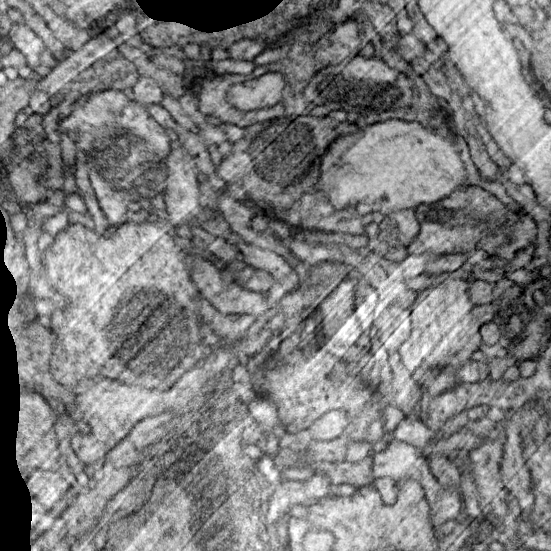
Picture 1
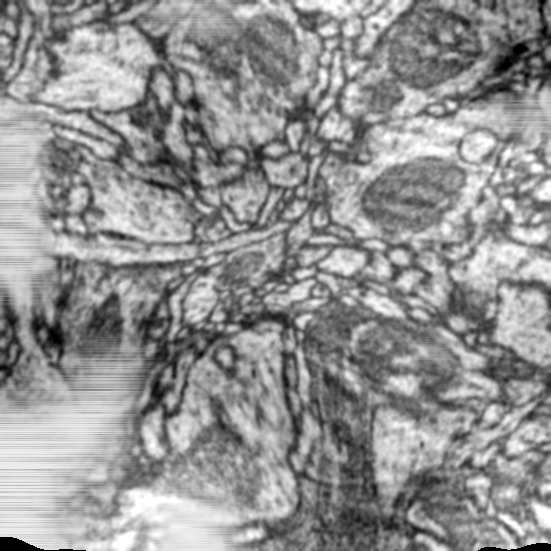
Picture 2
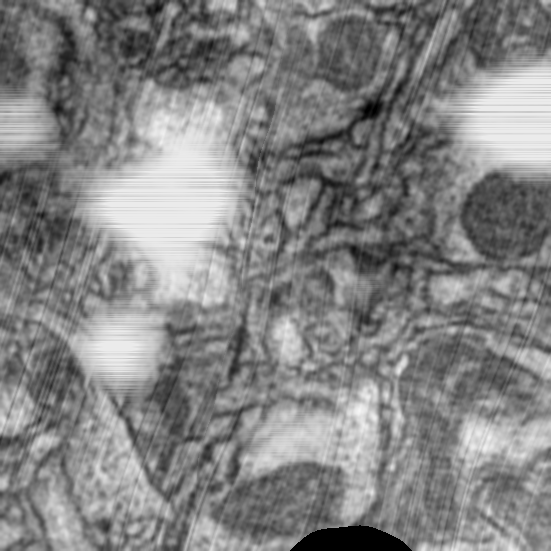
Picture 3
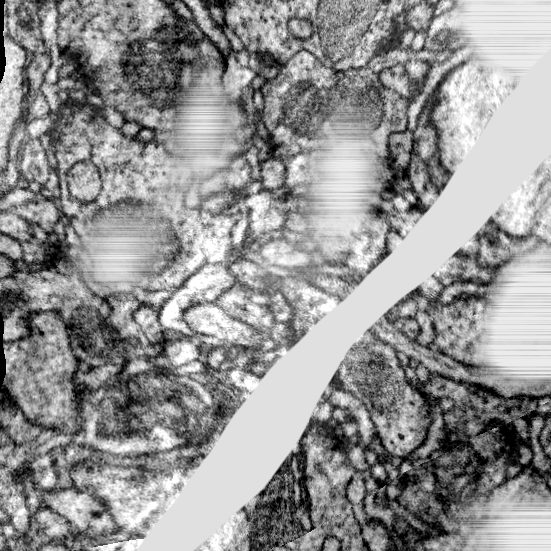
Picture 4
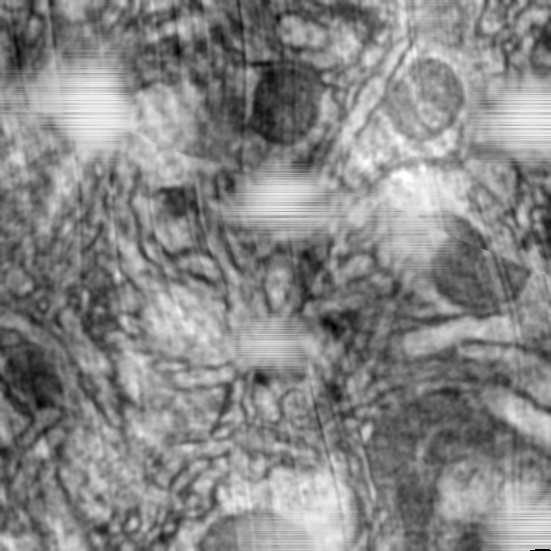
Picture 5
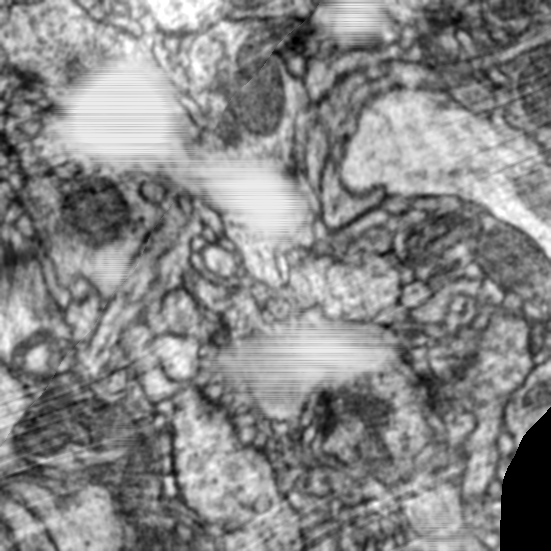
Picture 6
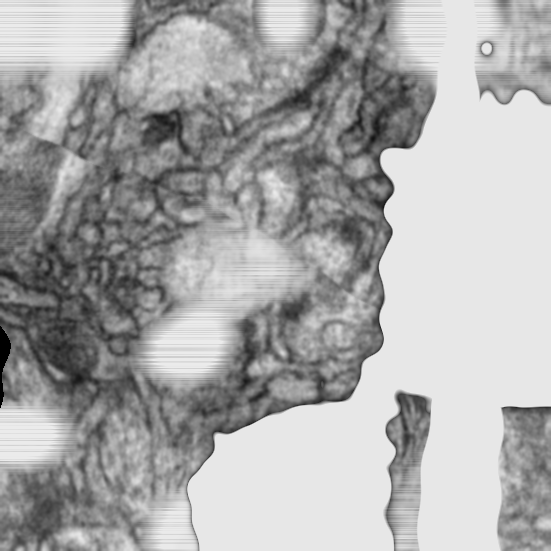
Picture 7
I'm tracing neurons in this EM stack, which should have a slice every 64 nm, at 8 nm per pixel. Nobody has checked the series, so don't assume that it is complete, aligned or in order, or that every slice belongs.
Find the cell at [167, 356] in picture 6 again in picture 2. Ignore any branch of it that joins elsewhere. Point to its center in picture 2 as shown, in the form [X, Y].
[345, 262]

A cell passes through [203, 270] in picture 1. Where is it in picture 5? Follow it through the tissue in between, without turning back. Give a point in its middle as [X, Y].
[392, 251]

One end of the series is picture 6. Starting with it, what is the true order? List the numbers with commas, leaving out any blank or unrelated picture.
6, 4, 2, 3, 5, 7, 1

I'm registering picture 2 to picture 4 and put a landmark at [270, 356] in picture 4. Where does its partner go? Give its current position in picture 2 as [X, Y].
[288, 285]

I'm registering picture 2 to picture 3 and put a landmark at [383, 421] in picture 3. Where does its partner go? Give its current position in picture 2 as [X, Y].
[288, 376]

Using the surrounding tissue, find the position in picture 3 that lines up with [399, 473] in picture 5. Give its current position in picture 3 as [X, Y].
[427, 403]

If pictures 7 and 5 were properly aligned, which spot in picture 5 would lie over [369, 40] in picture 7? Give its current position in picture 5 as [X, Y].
[353, 136]

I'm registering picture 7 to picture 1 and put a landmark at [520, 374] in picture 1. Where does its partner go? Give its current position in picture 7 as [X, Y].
[127, 348]

